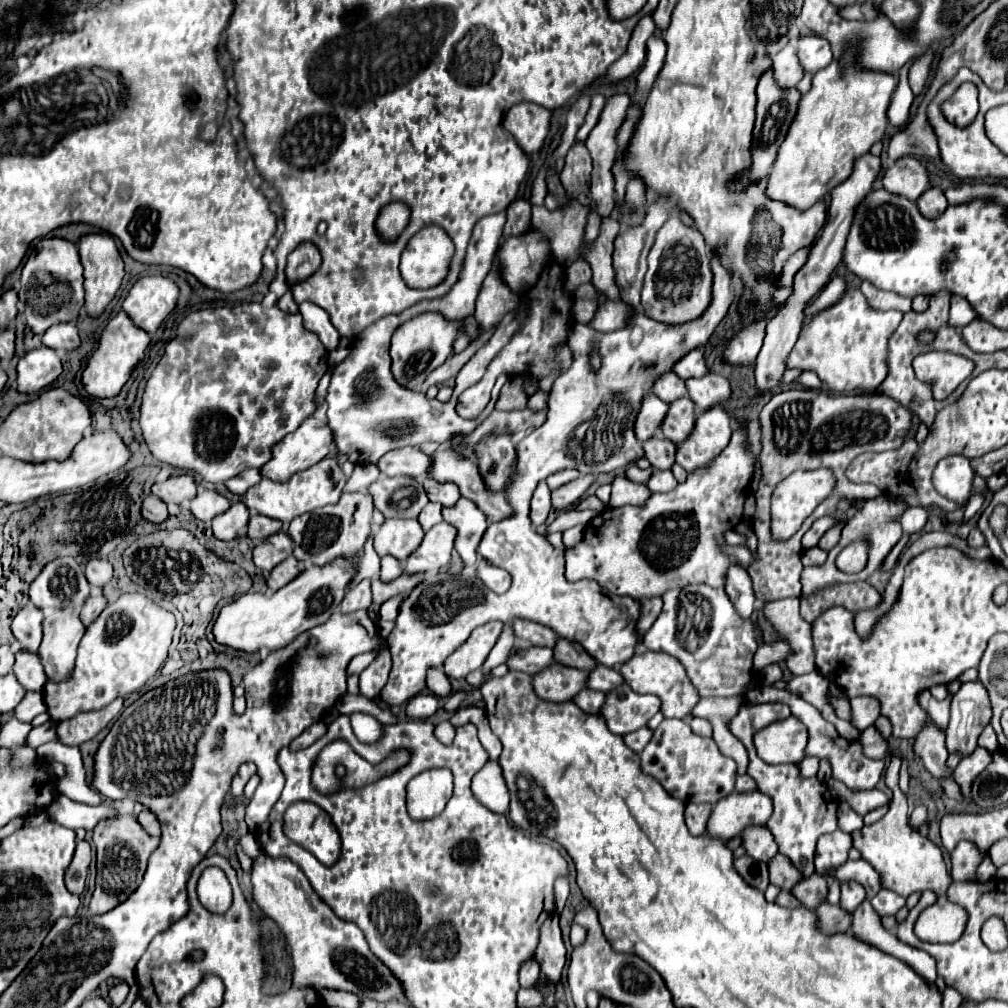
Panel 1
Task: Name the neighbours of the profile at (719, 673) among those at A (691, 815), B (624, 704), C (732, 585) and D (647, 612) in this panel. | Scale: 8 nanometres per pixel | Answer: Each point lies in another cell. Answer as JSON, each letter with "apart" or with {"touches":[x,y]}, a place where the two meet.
{"A":"apart","B":"apart","C":{"touches":[734,606]},"D":{"touches":[656,617]}}

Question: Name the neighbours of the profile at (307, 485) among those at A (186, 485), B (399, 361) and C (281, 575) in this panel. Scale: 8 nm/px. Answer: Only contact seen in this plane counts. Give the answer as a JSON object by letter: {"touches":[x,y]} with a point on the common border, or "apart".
{"A":"apart","B":"apart","C":"apart"}

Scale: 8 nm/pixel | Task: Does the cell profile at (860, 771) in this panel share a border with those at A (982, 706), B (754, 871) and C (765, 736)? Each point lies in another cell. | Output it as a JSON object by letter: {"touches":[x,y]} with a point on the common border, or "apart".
{"A":"apart","B":"apart","C":{"touches":[806,731]}}

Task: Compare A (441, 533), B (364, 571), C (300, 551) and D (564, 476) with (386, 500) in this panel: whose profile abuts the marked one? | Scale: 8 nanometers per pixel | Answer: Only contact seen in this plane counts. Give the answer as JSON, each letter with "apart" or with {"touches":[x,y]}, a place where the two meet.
{"A":"apart","B":"apart","C":{"touches":[372,499]},"D":"apart"}

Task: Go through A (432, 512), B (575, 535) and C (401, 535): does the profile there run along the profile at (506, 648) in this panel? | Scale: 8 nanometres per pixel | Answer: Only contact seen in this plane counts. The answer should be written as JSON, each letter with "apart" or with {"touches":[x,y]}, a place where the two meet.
{"A":"apart","B":"apart","C":"apart"}

